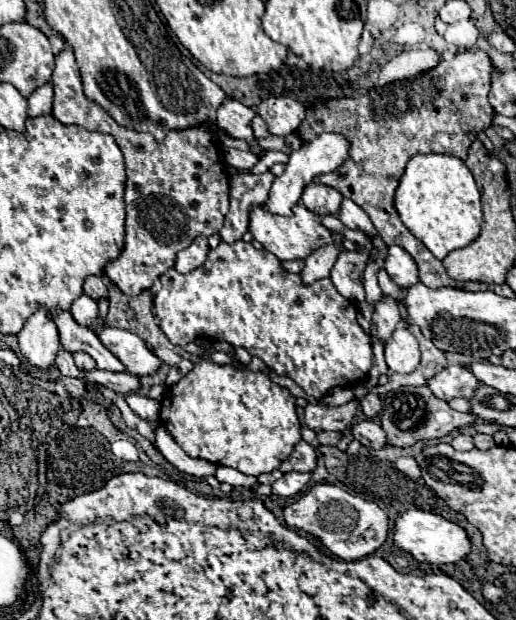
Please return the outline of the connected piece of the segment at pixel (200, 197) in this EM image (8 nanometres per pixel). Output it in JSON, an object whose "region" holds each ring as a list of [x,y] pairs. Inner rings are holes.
{"region":[[[70,48],[62,50],[56,56],[56,66],[50,84],[54,86],[54,104],[52,104],[52,116],[58,118],[62,124],[80,124],[86,126],[86,130],[98,130],[108,132],[116,138],[124,160],[126,160],[126,246],[122,254],[106,266],[106,276],[126,294],[126,296],[138,296],[144,290],[150,290],[158,276],[162,276],[168,268],[174,266],[176,254],[184,248],[188,248],[194,238],[198,236],[212,236],[218,234],[224,216],[228,212],[228,172],[224,164],[220,164],[218,158],[218,144],[212,136],[212,130],[208,124],[184,128],[184,130],[170,130],[164,138],[164,142],[156,142],[156,138],[148,132],[138,132],[134,128],[126,128],[118,124],[100,104],[86,98],[82,92],[80,72],[74,60],[74,52]]]}

